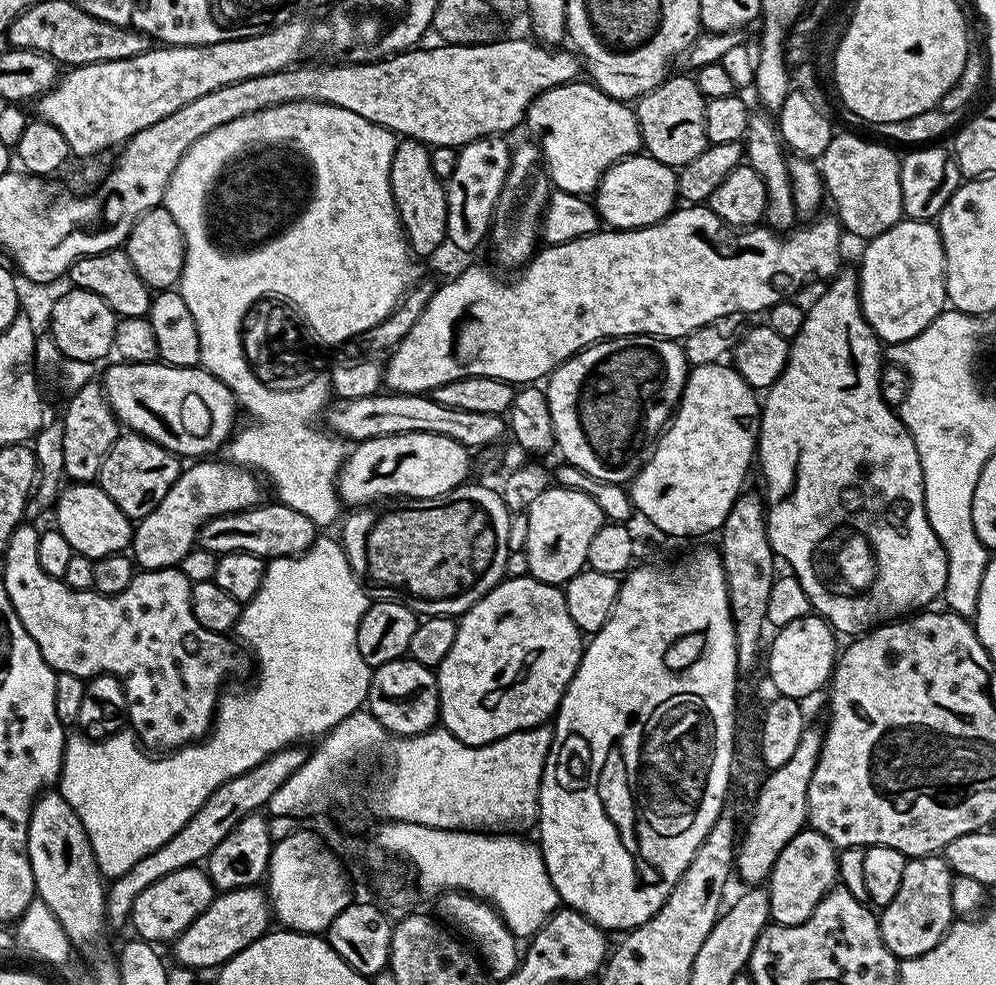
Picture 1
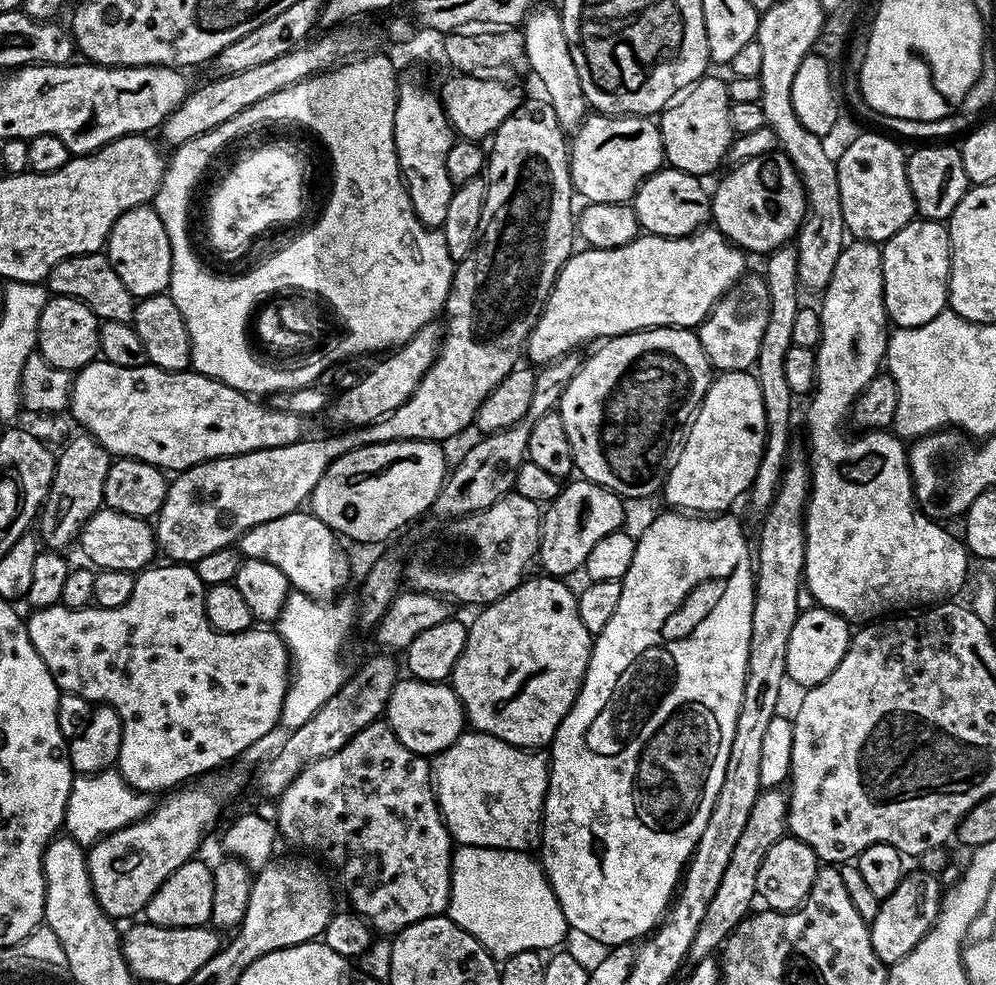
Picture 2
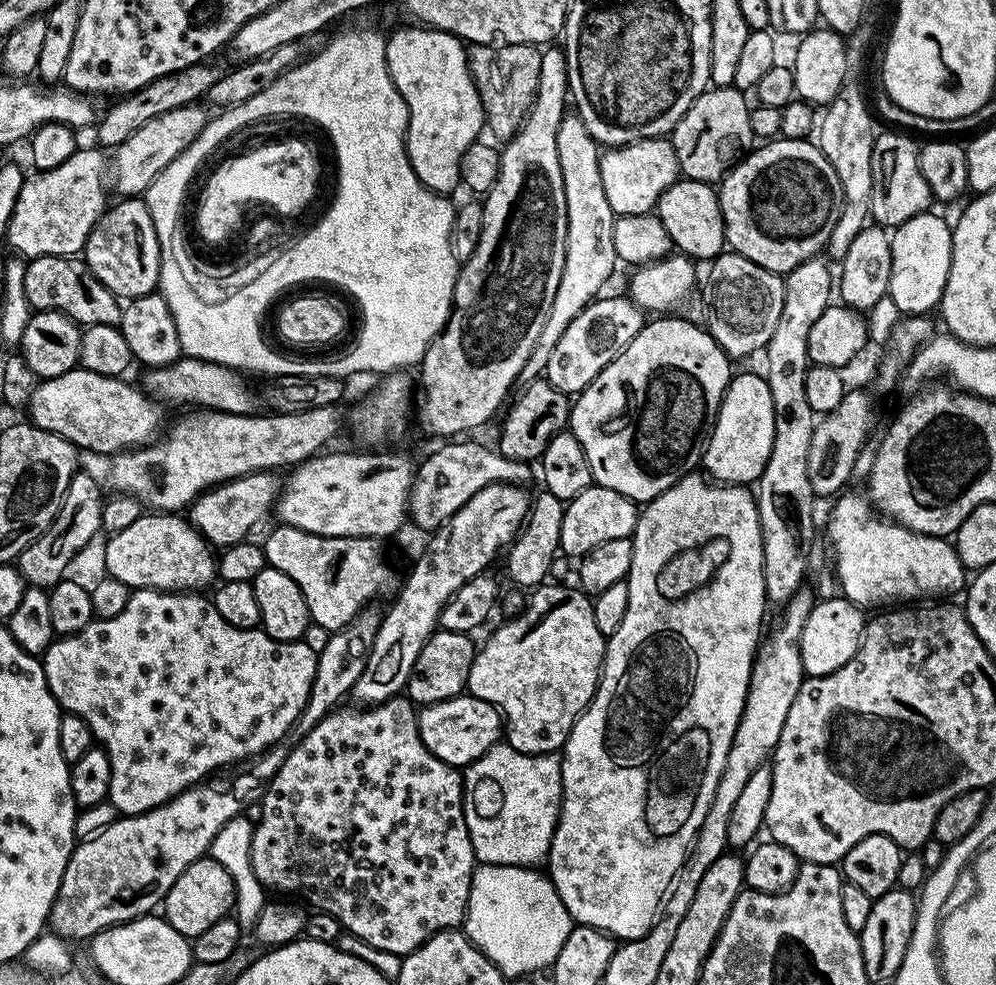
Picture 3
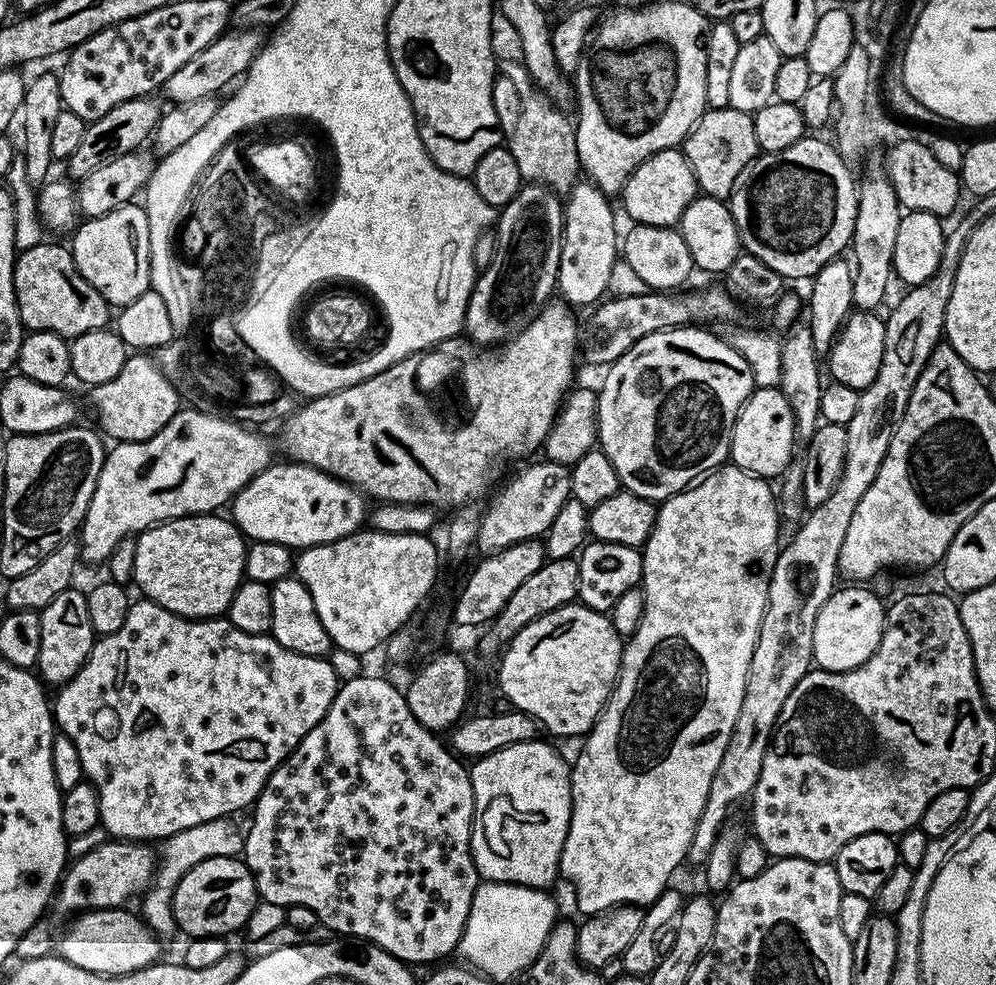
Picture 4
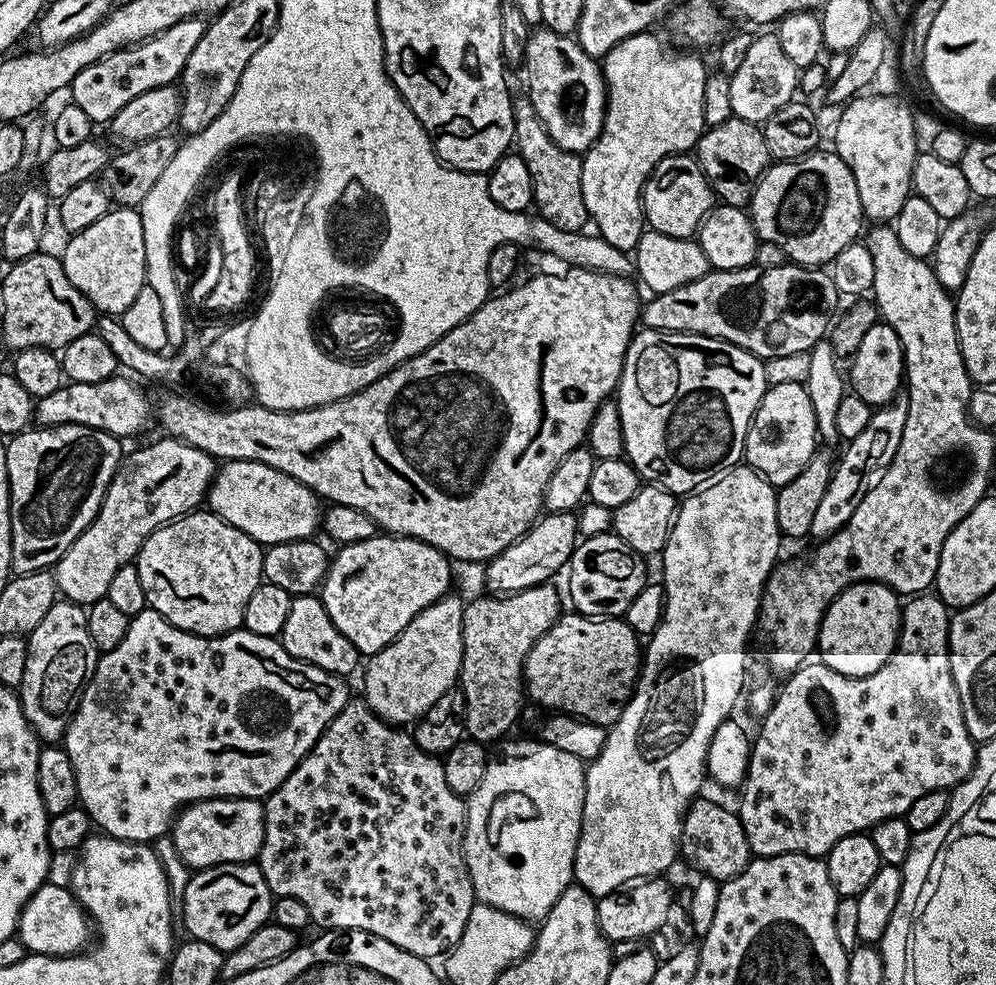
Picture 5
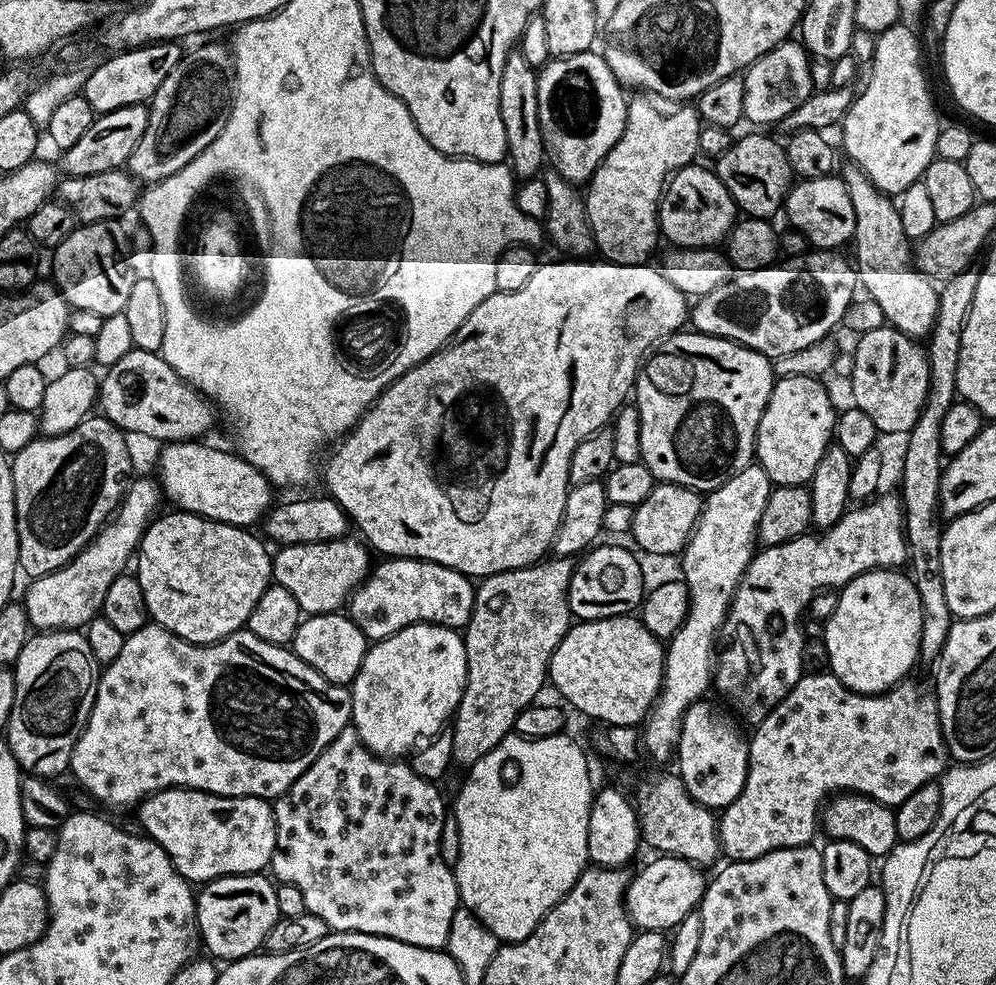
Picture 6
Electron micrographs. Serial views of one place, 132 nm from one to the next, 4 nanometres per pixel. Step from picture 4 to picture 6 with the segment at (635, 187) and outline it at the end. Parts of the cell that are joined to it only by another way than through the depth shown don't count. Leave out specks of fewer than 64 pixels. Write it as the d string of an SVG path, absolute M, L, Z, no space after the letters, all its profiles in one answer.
M700 162L687 164L664 186L664 195L660 197L660 231L663 239L668 239L677 249L719 245L737 220L736 203L711 167L703 168Z

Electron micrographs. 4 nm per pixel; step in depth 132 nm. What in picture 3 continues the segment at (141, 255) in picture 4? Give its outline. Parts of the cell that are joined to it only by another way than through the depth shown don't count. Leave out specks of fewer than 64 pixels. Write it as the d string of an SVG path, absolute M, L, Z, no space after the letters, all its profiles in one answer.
M124 198L107 209L84 243L82 259L88 269L117 298L151 296L160 282L160 243L148 205L140 198Z

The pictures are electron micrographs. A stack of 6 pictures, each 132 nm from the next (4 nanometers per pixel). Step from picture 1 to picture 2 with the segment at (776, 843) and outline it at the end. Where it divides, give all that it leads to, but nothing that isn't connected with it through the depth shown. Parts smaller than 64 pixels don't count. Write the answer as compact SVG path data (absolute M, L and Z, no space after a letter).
M780 788L763 789L754 802L754 810L750 810L750 818L742 830L742 838L734 845L734 854L730 854L730 862L722 873L722 882L718 882L718 890L714 898L710 898L710 906L706 906L706 914L702 917L702 926L698 926L698 934L694 934L694 942L688 951L688 960L695 962L713 955L732 935L744 917L753 911L752 900L757 899L756 879L758 866L762 866L762 858L766 858L766 850L774 846L786 834L788 826L788 793Z

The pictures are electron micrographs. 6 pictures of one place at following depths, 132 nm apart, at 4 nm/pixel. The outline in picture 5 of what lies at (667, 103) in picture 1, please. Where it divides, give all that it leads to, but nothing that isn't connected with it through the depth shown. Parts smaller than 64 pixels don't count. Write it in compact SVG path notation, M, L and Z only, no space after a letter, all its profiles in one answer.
M735 118L727 120L722 126L705 130L694 149L694 158L699 162L713 193L723 203L741 209L747 209L751 205L756 183L770 167L763 131L755 124Z

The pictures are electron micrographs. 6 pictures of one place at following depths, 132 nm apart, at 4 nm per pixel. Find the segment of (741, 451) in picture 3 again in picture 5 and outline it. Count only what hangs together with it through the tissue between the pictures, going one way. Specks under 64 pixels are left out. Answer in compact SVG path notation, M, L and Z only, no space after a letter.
M798 382L771 385L754 414L752 425L748 427L743 463L765 476L774 486L779 486L794 482L794 478L802 474L806 462L810 462L810 458L817 451L814 406L804 385Z

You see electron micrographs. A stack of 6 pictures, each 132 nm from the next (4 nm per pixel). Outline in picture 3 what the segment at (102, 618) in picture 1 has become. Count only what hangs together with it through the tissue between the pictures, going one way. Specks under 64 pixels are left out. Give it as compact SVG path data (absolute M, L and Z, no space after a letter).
M138 588L133 591L130 602L126 602L126 610L122 610L122 614L114 614L114 618L105 620L94 618L76 635L53 639L51 646L43 654L42 663L46 682L57 704L65 713L86 721L92 731L93 741L108 752L110 758L108 800L116 807L120 816L137 816L163 804L169 804L179 792L184 792L192 785L201 783L217 770L227 769L224 768L227 764L236 764L239 760L251 761L282 740L292 729L296 719L300 717L310 698L310 686L314 682L317 655L317 649L311 648L304 640L282 642L270 638L260 628L230 626L230 622L226 622L226 618L222 618L222 614L214 610L209 597L199 591L159 592L157 588Z

